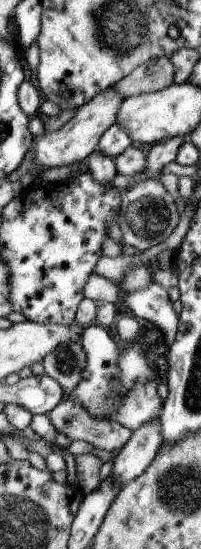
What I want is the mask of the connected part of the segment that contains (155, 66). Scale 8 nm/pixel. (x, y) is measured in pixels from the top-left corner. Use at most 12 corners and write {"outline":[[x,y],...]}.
{"outline":[[166,57],[136,67],[113,85],[124,98],[160,91],[173,83]]}

